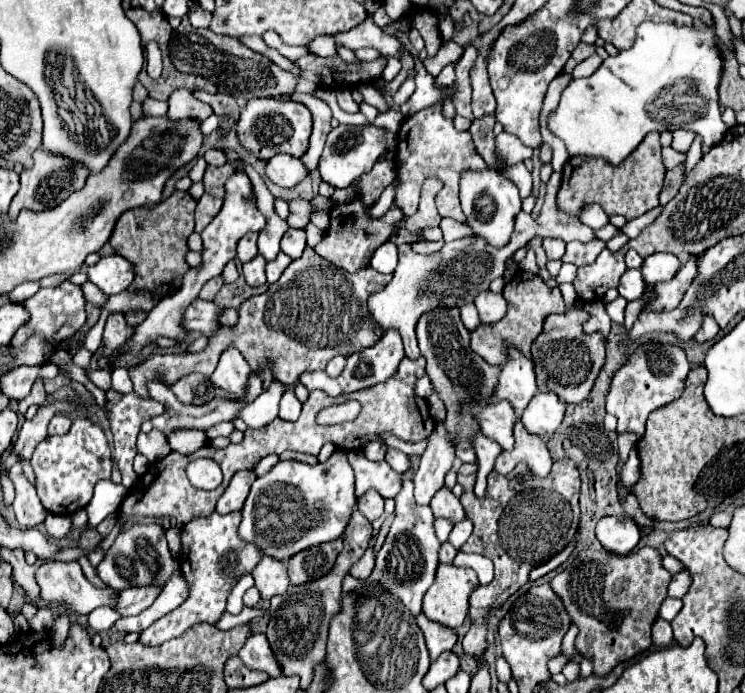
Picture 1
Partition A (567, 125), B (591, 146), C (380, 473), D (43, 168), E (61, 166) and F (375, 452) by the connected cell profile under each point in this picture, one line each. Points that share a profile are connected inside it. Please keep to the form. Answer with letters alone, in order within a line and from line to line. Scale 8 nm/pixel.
A B
C
D E
F

